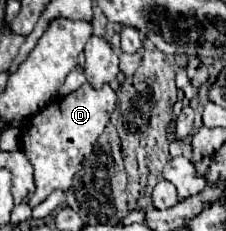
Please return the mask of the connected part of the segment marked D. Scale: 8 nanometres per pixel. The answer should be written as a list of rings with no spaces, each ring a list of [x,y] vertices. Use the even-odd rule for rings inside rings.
[[[83,83],[75,93],[49,103],[43,111],[33,115],[21,129],[21,151],[27,155],[35,169],[35,193],[29,201],[31,207],[45,201],[55,189],[67,191],[75,173],[85,157],[91,155],[97,137],[103,133],[113,109],[117,105],[115,91],[109,85],[93,89]]]

